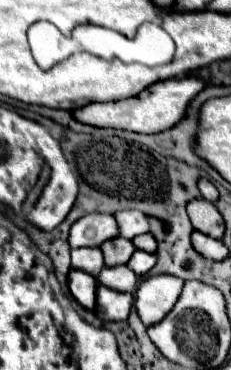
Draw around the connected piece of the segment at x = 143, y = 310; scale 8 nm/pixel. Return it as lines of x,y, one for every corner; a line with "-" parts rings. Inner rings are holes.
172,274
150,276
136,288
136,310
146,326
160,322
178,302
184,280

